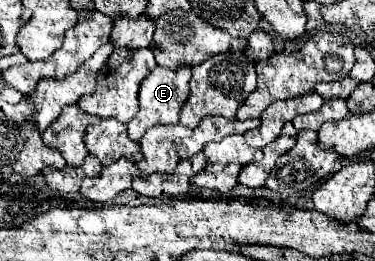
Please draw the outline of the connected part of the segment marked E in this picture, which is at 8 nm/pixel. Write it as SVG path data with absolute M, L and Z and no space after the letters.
M156 67L146 81L142 81L140 91L138 91L138 101L140 101L140 111L138 115L128 123L128 137L132 141L140 141L146 129L158 125L158 123L178 123L180 109L188 97L188 83L190 83L192 71L190 69L166 69L166 67Z

